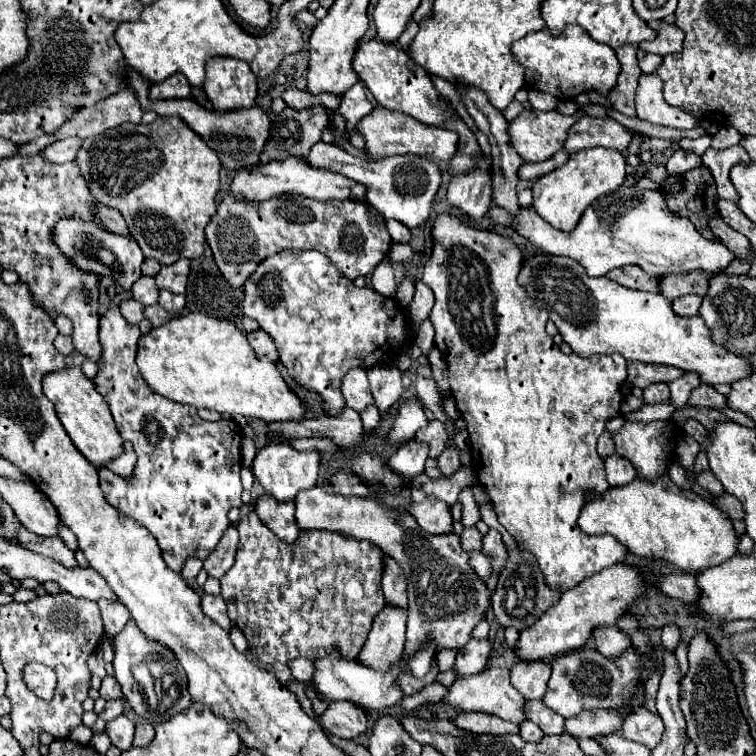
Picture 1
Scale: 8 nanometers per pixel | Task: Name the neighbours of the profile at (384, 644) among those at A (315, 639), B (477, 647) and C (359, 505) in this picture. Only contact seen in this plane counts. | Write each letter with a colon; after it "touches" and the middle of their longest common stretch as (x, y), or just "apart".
A: touches (370, 629)
B: apart
C: touches (405, 632)

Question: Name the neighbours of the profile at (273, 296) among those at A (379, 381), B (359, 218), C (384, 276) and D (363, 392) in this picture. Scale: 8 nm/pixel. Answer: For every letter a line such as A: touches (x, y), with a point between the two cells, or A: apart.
A: touches (380, 366)
B: touches (302, 250)
C: touches (381, 293)
D: touches (343, 378)

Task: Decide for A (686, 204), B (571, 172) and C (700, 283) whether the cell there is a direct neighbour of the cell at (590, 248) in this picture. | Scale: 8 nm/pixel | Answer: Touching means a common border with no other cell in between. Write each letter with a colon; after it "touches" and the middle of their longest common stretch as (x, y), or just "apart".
A: touches (685, 217)
B: touches (579, 218)
C: touches (686, 274)

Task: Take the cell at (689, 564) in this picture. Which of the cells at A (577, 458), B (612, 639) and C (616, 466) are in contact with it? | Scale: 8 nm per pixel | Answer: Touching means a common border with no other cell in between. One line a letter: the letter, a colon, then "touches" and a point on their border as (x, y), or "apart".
A: touches (598, 534)
B: apart
C: touches (624, 485)

